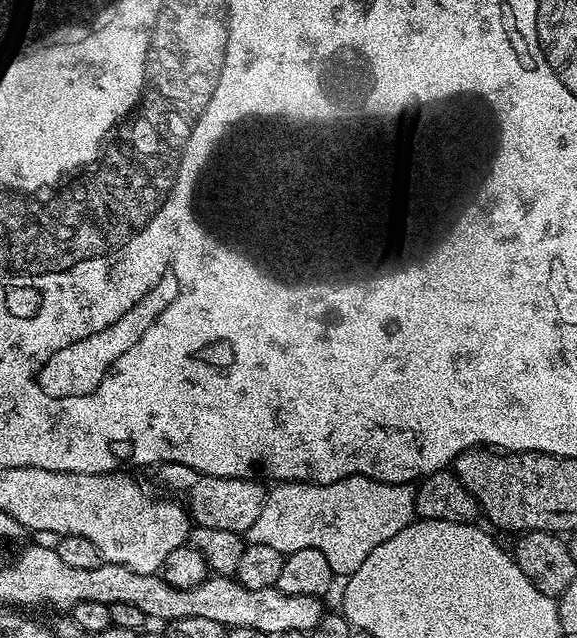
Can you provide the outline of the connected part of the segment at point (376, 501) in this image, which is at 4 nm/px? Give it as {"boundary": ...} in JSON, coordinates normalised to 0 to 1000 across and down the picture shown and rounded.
{"boundary":[[[608,745],[593,754],[579,754],[577,757],[489,757],[480,755],[478,763],[463,771],[458,777],[458,790],[454,792],[454,804],[447,804],[447,817],[440,817],[440,823],[433,823],[433,829],[426,835],[430,851],[445,851],[447,854],[468,854],[468,861],[482,861],[489,865],[515,864],[516,861],[553,861],[565,873],[565,879],[572,879],[572,892],[577,903],[601,904],[610,901],[620,892],[620,886],[627,886],[627,879],[634,879],[634,873],[641,873],[641,865],[653,854],[662,854],[662,848],[676,848],[676,842],[683,842],[683,835],[697,835],[697,829],[704,829],[704,823],[711,823],[723,812],[721,804],[721,771],[709,759],[704,757],[664,757],[653,751],[643,751],[633,745]]]}

